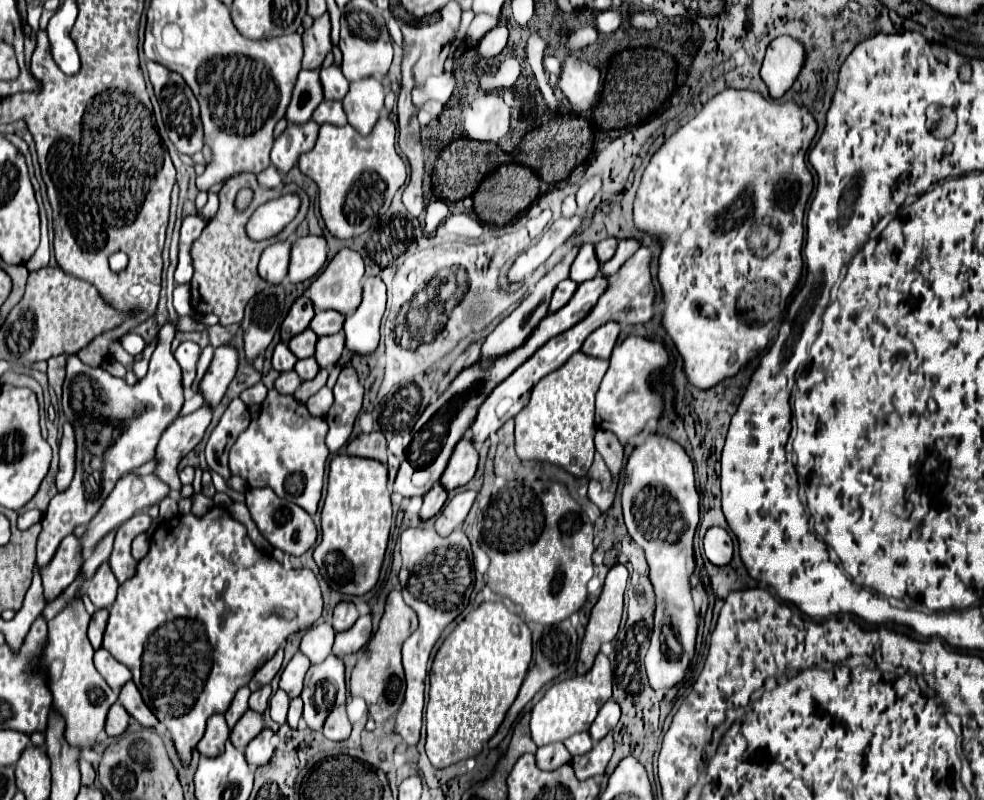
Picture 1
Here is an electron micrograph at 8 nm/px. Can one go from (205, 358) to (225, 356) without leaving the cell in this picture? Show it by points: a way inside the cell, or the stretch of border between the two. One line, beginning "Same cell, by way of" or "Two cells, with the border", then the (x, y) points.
Two cells, with the border (199, 393), (199, 383), (201, 383), (201, 379), (203, 379), (205, 373), (207, 373), (207, 369), (209, 369), (211, 361), (213, 361), (215, 349)

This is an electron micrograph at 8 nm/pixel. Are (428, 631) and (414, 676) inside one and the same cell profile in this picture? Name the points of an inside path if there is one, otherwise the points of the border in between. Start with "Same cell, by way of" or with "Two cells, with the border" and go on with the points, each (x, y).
Same cell, by way of (419, 668)

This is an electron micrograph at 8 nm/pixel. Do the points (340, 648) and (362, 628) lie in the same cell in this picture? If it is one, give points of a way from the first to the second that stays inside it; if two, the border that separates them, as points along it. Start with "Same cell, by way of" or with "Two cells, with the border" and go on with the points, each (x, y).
Same cell, by way of (351, 639)

